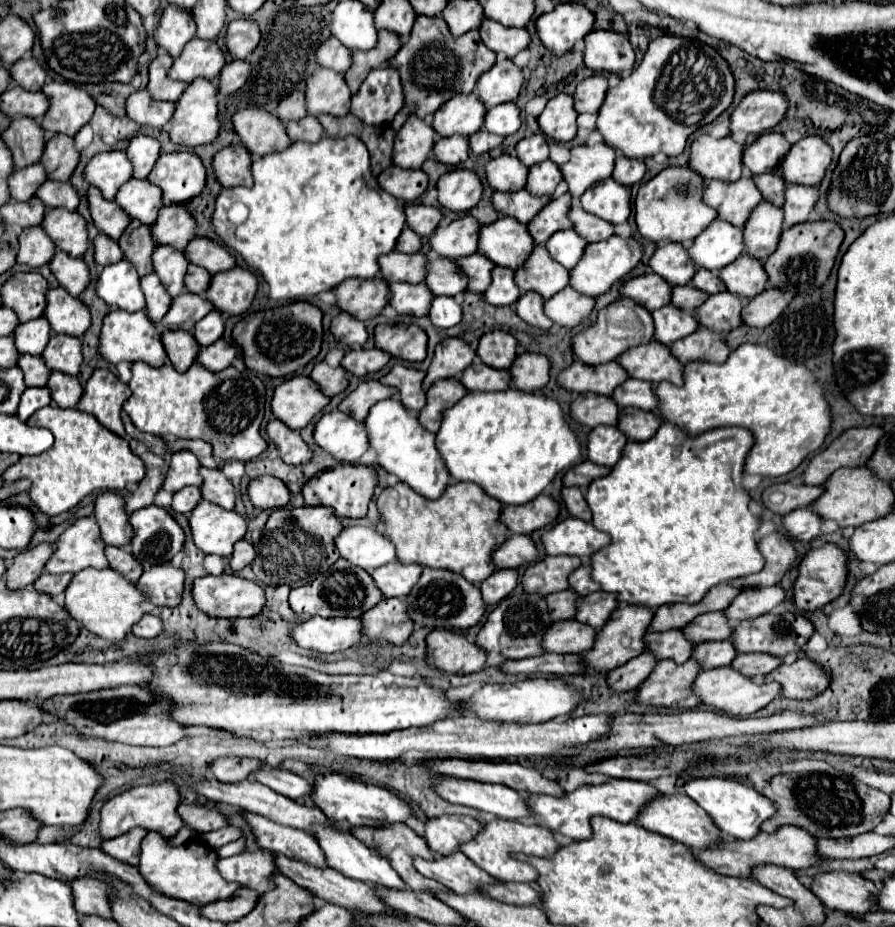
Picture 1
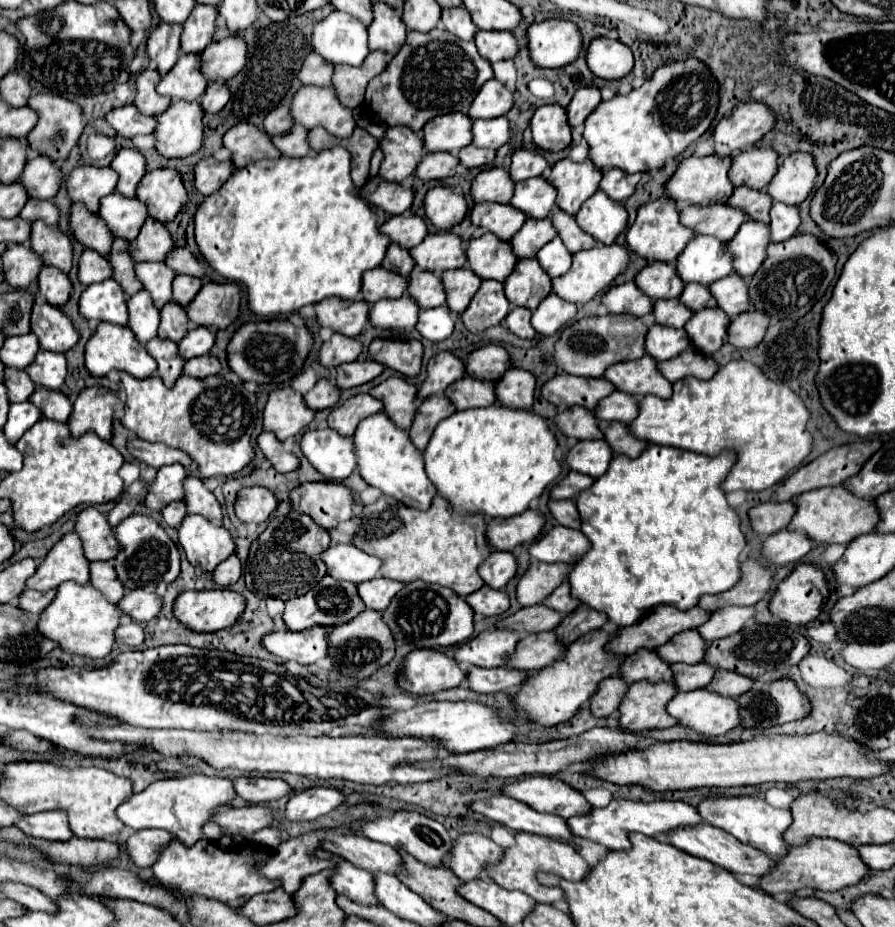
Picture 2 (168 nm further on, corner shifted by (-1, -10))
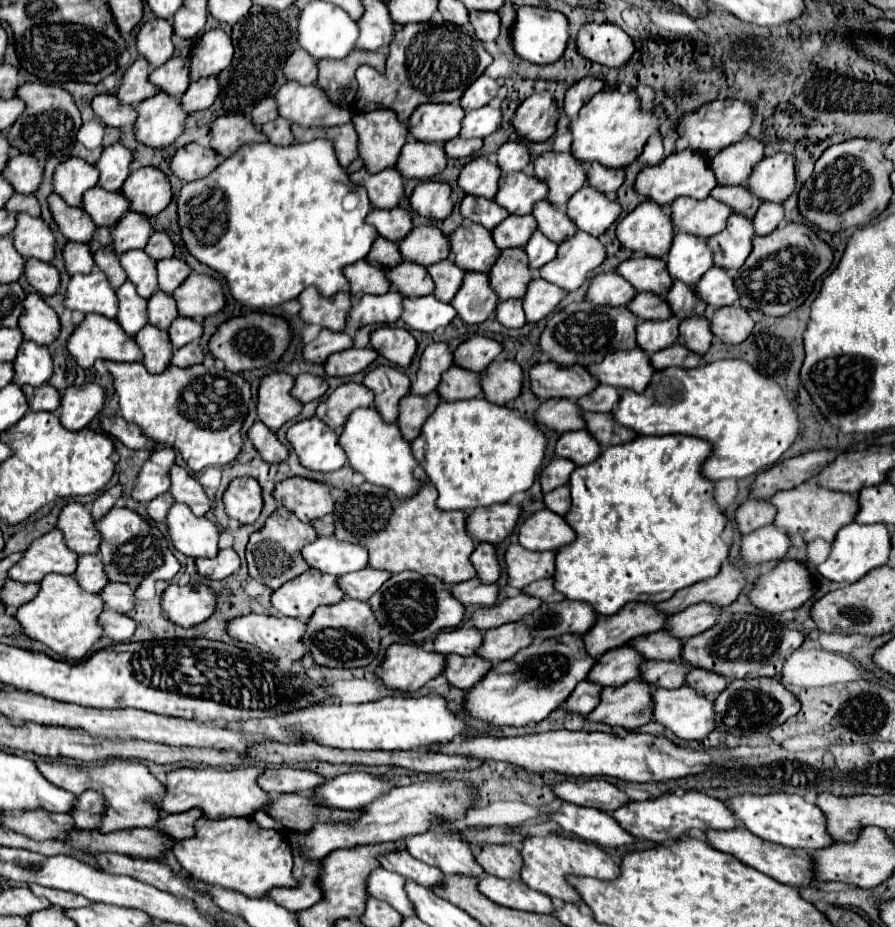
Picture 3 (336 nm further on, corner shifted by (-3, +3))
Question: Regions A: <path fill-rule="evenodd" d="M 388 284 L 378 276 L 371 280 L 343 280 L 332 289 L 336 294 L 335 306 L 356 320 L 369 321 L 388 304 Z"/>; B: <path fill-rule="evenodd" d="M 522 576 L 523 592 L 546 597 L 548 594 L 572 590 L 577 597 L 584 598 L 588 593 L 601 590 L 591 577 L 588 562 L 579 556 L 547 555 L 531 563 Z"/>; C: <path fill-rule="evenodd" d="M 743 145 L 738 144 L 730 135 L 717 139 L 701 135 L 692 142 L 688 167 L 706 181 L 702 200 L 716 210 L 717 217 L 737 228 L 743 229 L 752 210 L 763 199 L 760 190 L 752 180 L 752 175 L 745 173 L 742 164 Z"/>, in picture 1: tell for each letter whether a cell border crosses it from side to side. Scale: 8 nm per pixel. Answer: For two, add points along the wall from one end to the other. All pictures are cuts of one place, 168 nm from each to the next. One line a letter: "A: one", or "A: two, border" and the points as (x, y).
A: one
B: two, border (584, 562), (568, 576), (569, 588)
C: two, border (745, 173), (733, 181), (712, 179), (706, 182)

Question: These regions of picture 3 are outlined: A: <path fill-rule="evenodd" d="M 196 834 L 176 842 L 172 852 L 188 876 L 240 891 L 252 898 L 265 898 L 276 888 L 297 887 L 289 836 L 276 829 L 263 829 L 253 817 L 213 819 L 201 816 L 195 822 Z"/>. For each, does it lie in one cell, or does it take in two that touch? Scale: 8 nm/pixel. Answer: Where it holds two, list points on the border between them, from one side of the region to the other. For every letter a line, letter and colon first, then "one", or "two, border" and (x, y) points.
A: one

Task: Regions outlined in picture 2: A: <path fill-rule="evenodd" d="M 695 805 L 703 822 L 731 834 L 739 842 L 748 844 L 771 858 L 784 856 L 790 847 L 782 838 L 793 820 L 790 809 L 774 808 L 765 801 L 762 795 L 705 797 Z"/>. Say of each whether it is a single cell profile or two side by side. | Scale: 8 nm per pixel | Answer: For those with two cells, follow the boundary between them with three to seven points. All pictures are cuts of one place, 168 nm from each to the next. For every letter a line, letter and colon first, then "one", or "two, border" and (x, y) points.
A: one

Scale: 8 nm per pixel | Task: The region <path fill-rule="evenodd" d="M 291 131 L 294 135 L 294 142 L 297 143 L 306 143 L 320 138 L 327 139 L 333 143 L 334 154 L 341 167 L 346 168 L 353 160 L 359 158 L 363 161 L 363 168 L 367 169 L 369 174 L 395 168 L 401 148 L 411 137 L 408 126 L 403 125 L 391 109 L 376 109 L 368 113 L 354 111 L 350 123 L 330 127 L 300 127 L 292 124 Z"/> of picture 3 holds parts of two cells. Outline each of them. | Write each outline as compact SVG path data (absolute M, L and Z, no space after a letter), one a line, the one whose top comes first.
M376 109L368 113L354 111L351 119L355 132L358 135L358 158L363 161L363 168L369 174L395 168L401 148L410 138L408 126L403 125L391 109Z
M352 122L330 127L300 127L292 124L294 142L306 143L314 139L327 139L333 143L334 154L341 167L348 167L358 158L358 135Z

